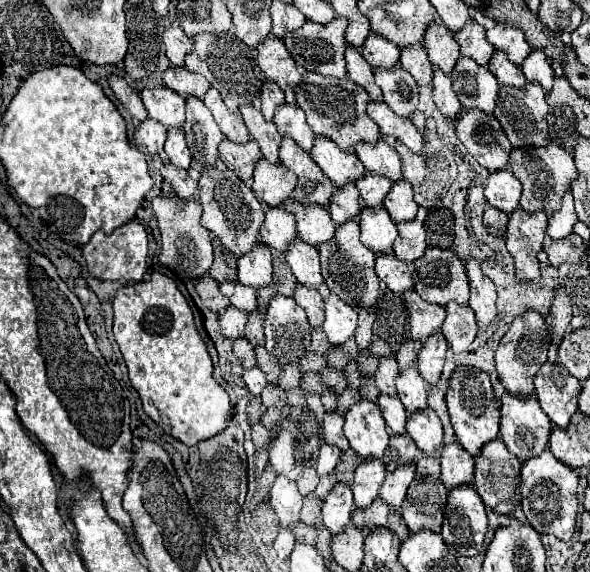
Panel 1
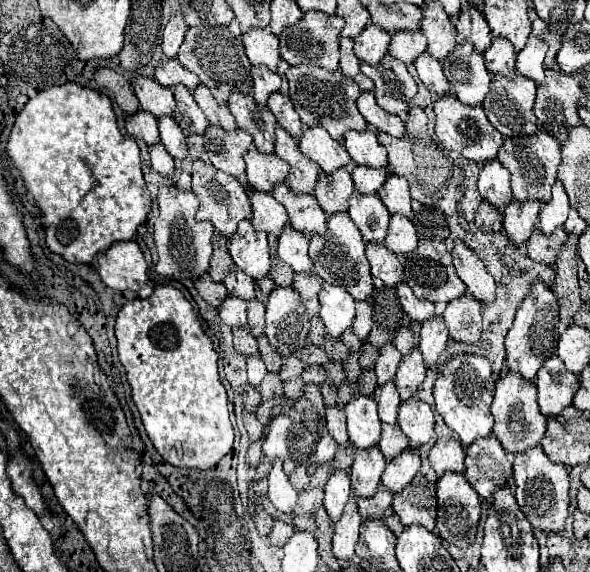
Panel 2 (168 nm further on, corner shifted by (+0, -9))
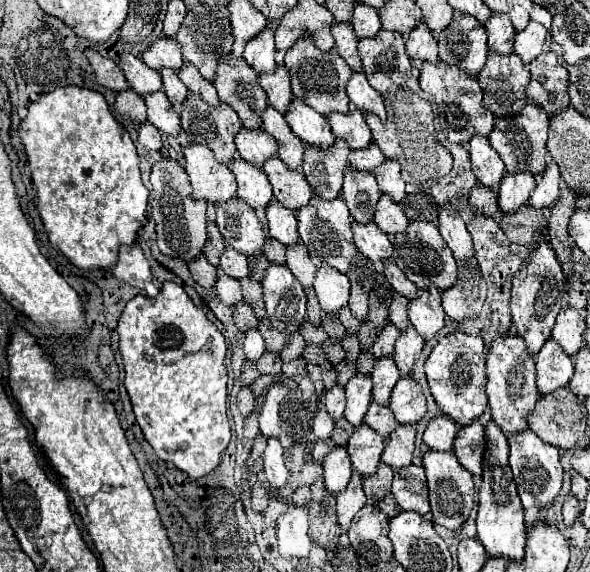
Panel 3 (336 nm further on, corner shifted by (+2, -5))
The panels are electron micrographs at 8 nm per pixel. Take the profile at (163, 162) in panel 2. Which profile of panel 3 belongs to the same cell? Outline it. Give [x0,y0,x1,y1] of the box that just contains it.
[138,124,162,150]

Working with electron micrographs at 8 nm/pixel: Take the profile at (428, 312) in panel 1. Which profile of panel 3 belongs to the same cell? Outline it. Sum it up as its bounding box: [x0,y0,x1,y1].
[384,260,418,300]

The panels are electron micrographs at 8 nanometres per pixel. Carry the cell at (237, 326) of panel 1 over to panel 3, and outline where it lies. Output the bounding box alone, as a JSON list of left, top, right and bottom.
[216,274,242,308]

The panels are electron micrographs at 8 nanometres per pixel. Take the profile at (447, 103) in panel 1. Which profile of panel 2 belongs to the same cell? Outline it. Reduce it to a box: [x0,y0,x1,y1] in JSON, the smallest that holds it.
[414,52,450,94]

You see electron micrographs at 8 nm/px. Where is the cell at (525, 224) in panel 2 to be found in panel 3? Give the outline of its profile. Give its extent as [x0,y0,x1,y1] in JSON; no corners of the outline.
[498,174,536,214]

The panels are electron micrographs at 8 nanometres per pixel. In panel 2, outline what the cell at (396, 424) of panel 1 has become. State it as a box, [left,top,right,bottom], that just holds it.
[374,382,400,424]

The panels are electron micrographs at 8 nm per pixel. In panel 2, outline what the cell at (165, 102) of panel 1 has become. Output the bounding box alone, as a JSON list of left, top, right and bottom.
[132,74,176,116]

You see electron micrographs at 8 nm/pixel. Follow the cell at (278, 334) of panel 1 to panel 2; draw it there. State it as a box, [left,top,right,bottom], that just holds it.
[266,286,310,356]

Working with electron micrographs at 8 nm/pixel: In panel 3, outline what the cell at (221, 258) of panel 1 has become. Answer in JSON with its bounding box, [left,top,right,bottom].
[202,222,226,266]

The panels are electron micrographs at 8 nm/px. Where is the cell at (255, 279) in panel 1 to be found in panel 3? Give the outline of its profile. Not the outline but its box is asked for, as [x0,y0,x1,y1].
[216,200,264,256]

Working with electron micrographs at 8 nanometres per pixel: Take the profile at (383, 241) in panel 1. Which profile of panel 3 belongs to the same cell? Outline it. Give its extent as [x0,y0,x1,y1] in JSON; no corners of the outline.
[342,168,382,224]

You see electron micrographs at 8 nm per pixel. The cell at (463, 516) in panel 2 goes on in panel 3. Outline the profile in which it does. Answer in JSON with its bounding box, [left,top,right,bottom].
[424,452,474,532]

